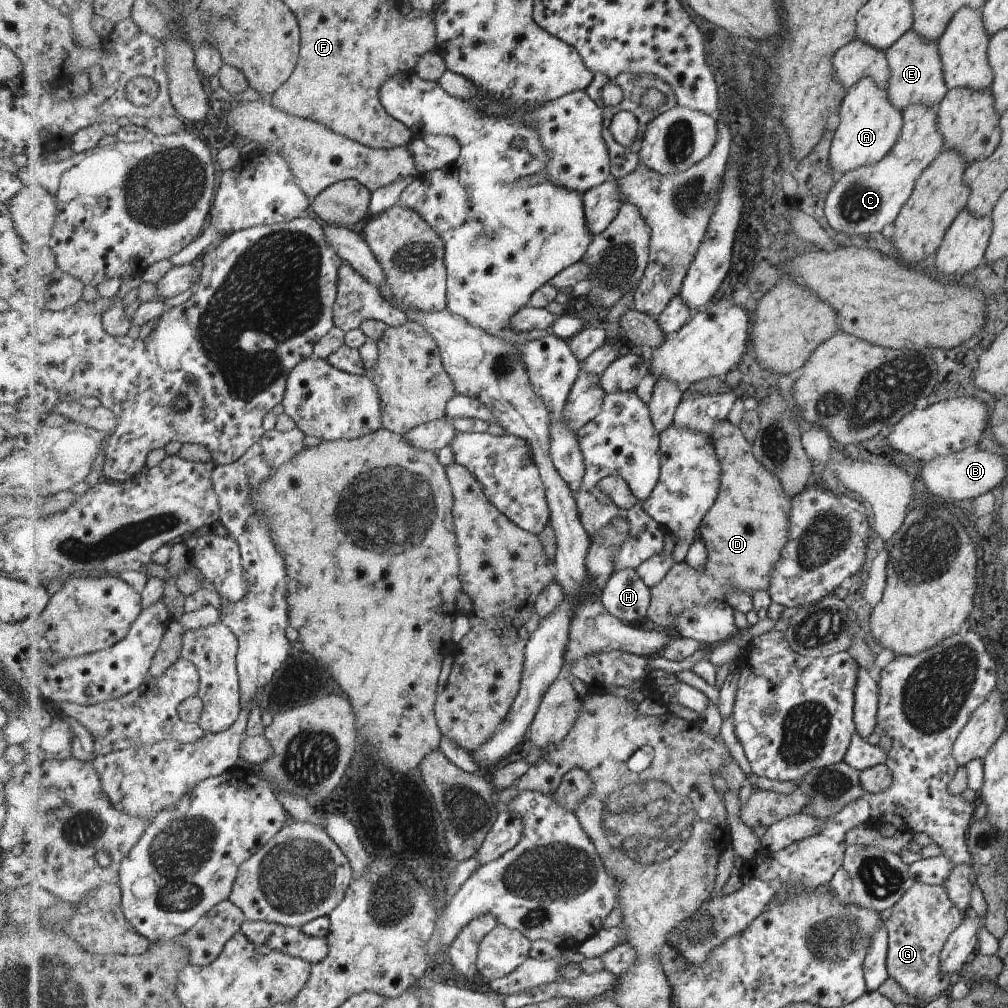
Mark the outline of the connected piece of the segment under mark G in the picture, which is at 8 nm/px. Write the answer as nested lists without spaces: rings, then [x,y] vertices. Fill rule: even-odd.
[[[914,882],[891,907],[887,916],[885,968],[888,977],[893,978],[909,996],[921,1002],[928,1003],[947,993],[955,978],[941,972],[939,953],[947,937],[961,924],[963,917],[964,914],[951,904],[942,885]]]

